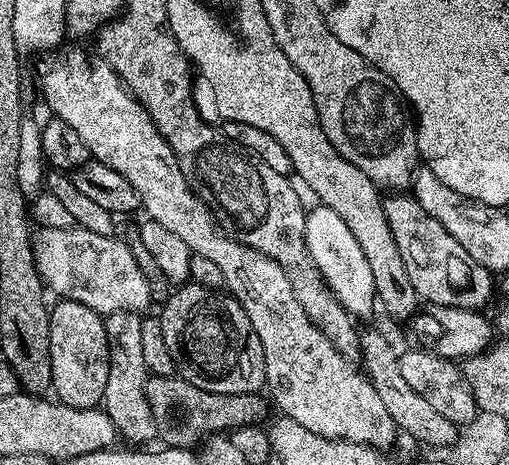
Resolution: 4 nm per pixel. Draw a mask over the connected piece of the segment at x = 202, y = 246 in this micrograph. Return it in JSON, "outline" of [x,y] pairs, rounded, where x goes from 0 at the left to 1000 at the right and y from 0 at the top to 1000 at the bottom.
{"outline":[[[124,108],[116,110],[118,125],[106,127],[86,159],[88,224],[102,234],[100,243],[108,252],[138,267],[138,275],[153,284],[161,310],[169,310],[175,333],[187,346],[208,353],[208,361],[224,361],[224,370],[234,370],[238,378],[248,378],[248,387],[255,387],[255,398],[275,424],[281,458],[291,458],[285,462],[297,475],[342,499],[342,508],[352,508],[379,546],[405,551],[415,563],[428,568],[446,630],[462,641],[483,680],[491,680],[491,697],[499,697],[499,714],[507,714],[507,731],[515,731],[523,839],[525,845],[534,845],[534,856],[550,880],[544,884],[560,899],[585,903],[593,920],[625,929],[625,938],[741,963],[774,957],[782,923],[772,897],[758,886],[749,854],[735,839],[735,826],[715,800],[705,794],[699,798],[688,772],[664,759],[656,740],[601,680],[593,654],[585,654],[585,637],[578,637],[578,619],[564,585],[528,546],[475,527],[434,492],[409,437],[377,411],[365,378],[358,378],[358,361],[350,361],[350,344],[334,310],[306,273],[306,262],[295,258],[289,232],[259,204],[259,196],[214,146],[210,133],[187,123],[171,125],[157,108]]]}

